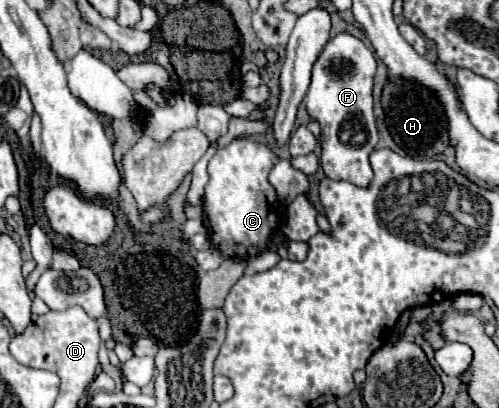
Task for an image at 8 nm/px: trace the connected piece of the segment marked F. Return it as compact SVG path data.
M338 34L328 40L324 52L314 64L312 84L306 92L308 114L322 126L320 166L330 180L346 180L354 186L368 188L372 168L368 156L378 144L378 130L372 112L372 80L376 74L374 54L354 36Z

